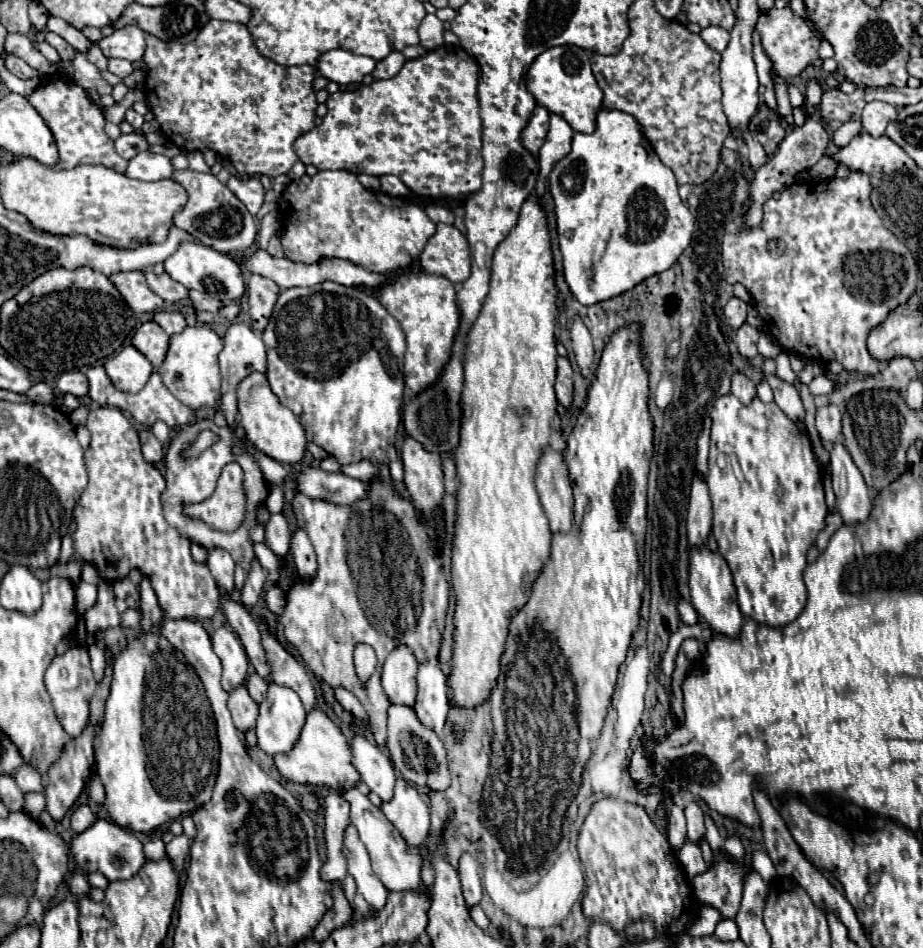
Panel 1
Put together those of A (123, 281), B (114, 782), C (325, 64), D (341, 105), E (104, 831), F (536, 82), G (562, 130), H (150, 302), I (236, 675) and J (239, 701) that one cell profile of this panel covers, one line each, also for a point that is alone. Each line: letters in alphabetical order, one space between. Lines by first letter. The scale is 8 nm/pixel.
A H
B
C
D
E
F
G
I
J

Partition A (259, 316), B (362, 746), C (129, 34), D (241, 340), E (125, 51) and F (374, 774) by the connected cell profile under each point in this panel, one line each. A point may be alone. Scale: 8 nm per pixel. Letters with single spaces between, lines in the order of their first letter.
A
B F
C E
D

